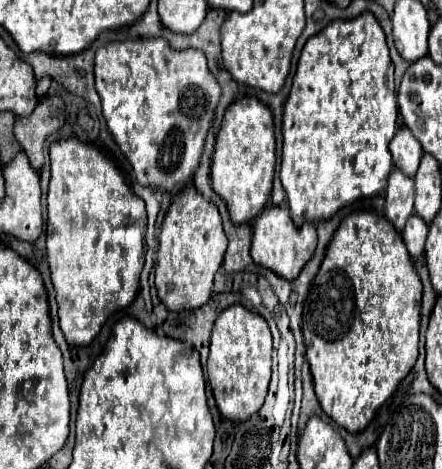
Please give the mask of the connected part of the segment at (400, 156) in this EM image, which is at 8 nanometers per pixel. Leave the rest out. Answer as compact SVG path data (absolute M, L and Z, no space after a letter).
M406 126L398 128L398 132L394 134L394 138L390 142L390 152L392 152L394 166L398 170L402 170L406 176L412 178L416 174L416 170L418 170L420 156L424 152L422 152L420 142L414 138L414 134Z

